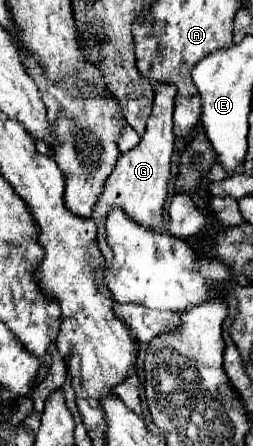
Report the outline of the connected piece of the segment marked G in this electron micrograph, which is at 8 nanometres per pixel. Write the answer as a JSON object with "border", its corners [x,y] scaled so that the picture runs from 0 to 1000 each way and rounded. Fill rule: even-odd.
{"border":[[[609,188],[609,206],[617,206],[609,247],[585,265],[569,305],[553,309],[553,318],[530,336],[466,350],[466,363],[458,363],[443,390],[427,395],[411,426],[387,444],[387,457],[372,462],[372,475],[364,475],[364,489],[387,507],[387,552],[419,578],[419,596],[435,596],[451,570],[419,543],[411,498],[419,498],[419,484],[451,466],[498,471],[498,484],[569,511],[609,516],[640,502],[640,475],[648,475],[648,457],[656,457],[656,439],[664,439],[664,404],[672,404],[672,354],[688,341],[688,314],[696,314],[688,296],[680,296],[680,251],[688,251],[696,202],[672,188]]]}

